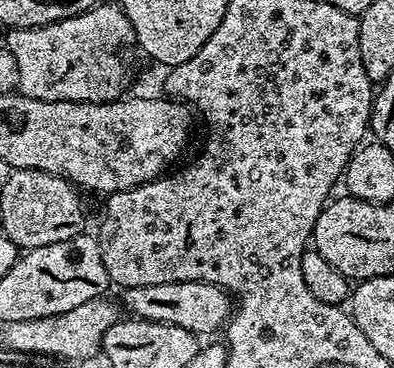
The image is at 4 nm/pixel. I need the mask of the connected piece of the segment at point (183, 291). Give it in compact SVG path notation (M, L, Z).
M165 282L164 284L152 284L151 286L132 286L125 291L120 298L121 305L131 310L135 319L143 322L166 322L170 326L179 326L185 330L191 330L195 336L210 334L213 330L218 331L228 318L228 306L226 310L227 291L212 282Z

